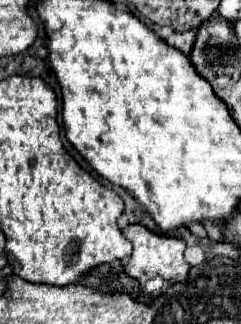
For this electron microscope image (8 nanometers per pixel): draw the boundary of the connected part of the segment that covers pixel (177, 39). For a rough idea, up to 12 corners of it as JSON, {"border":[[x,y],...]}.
{"border":[[174,32],[168,46],[190,56],[196,32]]}

